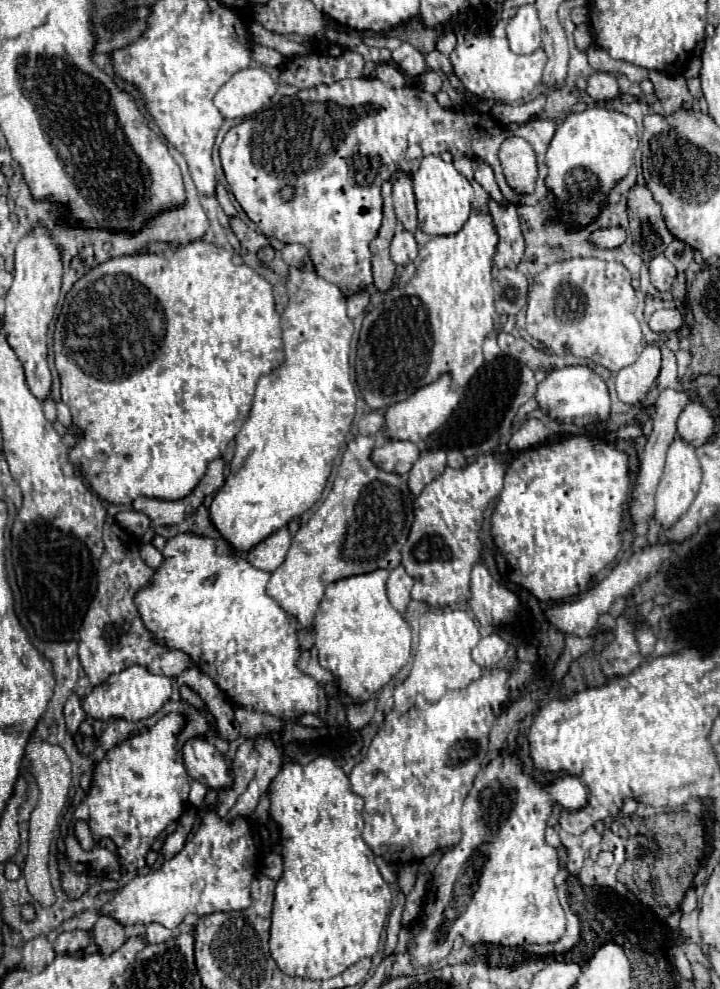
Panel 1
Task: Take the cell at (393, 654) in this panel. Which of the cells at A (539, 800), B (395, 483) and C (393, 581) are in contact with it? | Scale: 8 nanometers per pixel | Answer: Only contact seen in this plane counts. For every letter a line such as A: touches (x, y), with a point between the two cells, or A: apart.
A: apart
B: touches (337, 581)
C: touches (387, 595)

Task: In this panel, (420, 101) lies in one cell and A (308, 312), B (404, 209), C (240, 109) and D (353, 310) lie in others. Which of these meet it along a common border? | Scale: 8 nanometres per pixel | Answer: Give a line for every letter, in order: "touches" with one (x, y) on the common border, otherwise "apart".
A: touches (331, 282)
B: touches (400, 170)
C: touches (252, 114)
D: touches (356, 292)

